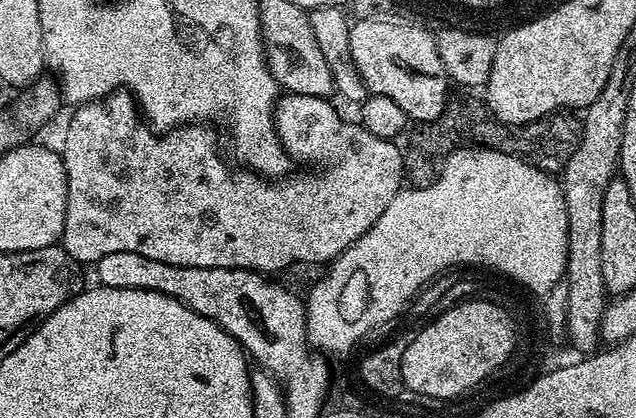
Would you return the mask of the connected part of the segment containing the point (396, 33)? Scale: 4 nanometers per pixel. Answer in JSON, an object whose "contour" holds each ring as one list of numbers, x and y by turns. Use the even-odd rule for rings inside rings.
{"contour":[[400,19,389,21,357,20,349,29,351,34,351,58,374,96,386,96,403,110,410,121,428,122,439,118,451,99,451,78,445,72,441,51,437,48,437,36,417,24,403,24]]}

